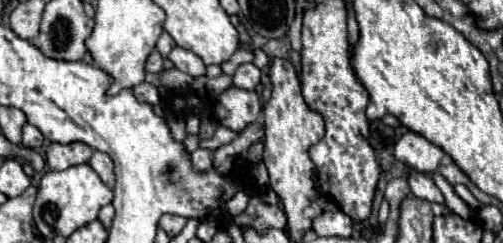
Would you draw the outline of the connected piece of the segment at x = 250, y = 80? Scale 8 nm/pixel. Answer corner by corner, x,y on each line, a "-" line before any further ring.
239,64
233,74
233,86
243,90
255,90
259,84
259,68
255,64

